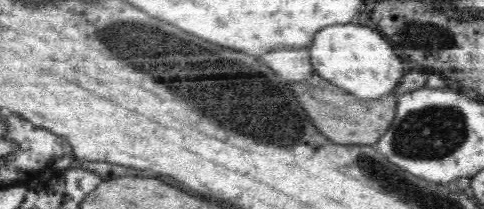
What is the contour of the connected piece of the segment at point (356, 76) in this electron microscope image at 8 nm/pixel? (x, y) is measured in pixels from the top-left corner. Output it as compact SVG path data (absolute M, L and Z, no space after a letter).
M337 24L319 31L311 47L307 48L314 73L334 83L345 92L361 99L377 99L392 93L401 81L403 59L389 45L390 40L381 37L375 29L353 25Z

